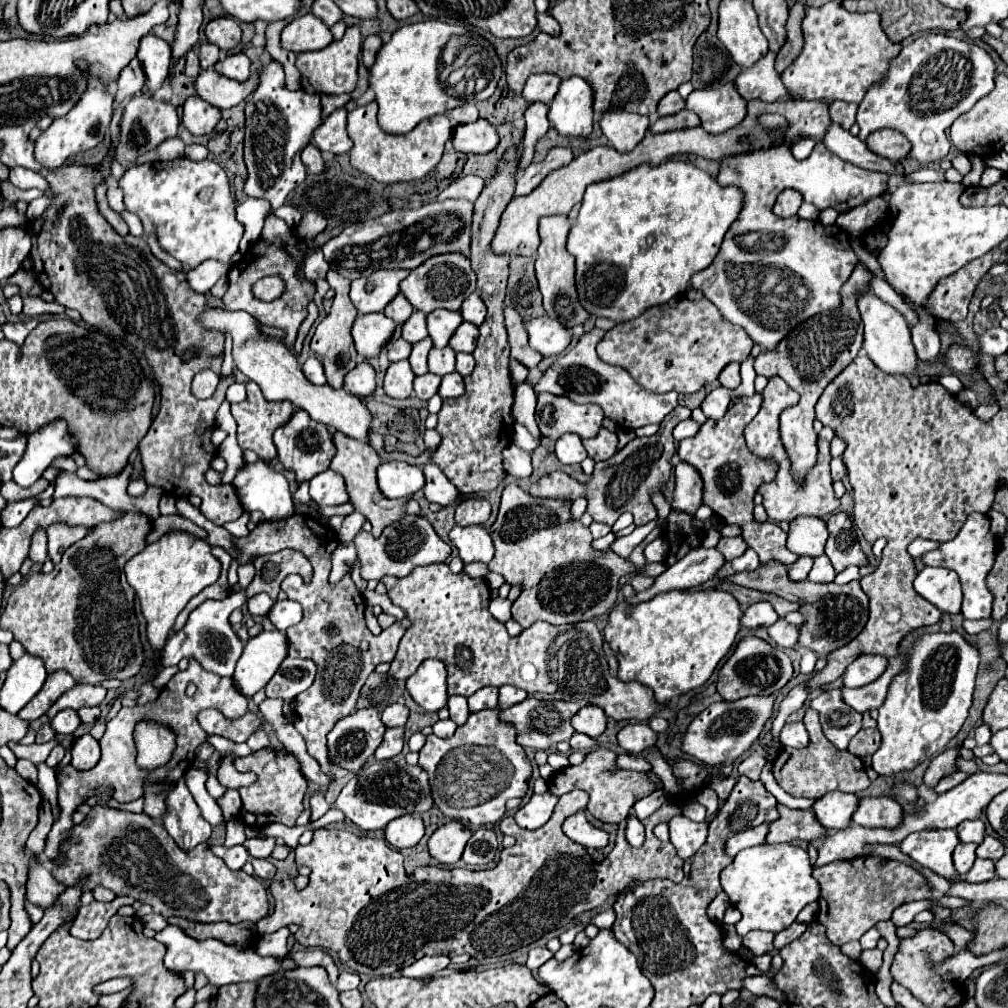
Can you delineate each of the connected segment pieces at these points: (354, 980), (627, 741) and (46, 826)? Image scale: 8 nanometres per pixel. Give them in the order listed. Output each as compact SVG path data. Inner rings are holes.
M340 973L338 981L336 981L336 989L338 991L348 991L348 989L356 989L360 983L360 977L356 973Z
M638 721L624 725L624 727L618 731L616 737L618 737L618 745L620 745L624 751L634 753L634 755L640 753L642 749L646 749L646 747L650 747L650 745L656 743L656 733L650 731L646 723L638 723Z
M44 801L40 807L40 821L36 825L36 829L30 833L28 841L26 841L26 851L30 853L30 857L38 859L44 853L44 845L46 845L46 837L50 833L54 819L52 819L52 811L50 811L50 803Z

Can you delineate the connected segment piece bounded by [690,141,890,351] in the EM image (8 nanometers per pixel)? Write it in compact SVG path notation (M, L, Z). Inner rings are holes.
M784 141L772 143L768 149L720 159L718 185L740 187L744 203L722 241L718 257L710 267L692 277L692 287L702 289L718 307L722 319L740 325L764 351L776 349L794 325L816 313L840 309L840 287L856 267L856 253L850 247L846 231L840 227L822 227L822 223L816 227L816 221L806 219L778 219L772 213L778 193L796 189L806 203L818 209L834 207L838 213L844 213L880 197L888 189L888 179L888 173L866 171L842 161L822 143L816 143L804 161L794 159Z

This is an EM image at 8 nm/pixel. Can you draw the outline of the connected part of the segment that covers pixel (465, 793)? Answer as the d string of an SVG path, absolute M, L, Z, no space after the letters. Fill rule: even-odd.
M500 707L472 713L468 721L456 729L456 733L448 739L440 739L436 735L426 737L426 745L420 749L420 767L428 773L430 789L434 805L452 821L470 823L472 827L494 825L504 817L506 801L510 797L524 797L528 791L528 781L532 773L532 765L524 753L524 749L516 743L514 727L508 727L500 719Z

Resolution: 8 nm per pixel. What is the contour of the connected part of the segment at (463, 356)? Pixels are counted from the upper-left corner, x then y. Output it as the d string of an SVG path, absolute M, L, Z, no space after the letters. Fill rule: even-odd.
M456 353L456 371L466 377L474 369L474 357L470 353Z

